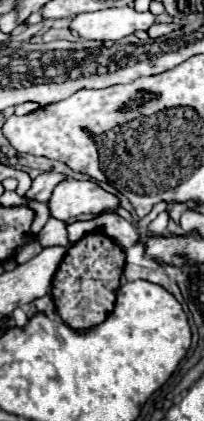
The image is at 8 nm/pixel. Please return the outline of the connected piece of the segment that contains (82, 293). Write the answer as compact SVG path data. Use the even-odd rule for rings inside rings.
M86 233L86 237L82 237L82 241L72 243L68 247L64 259L60 261L58 271L54 273L54 281L52 281L52 299L54 299L58 315L74 329L90 329L90 327L96 327L98 323L102 323L108 317L108 313L114 309L116 289L120 287L124 261L126 261L126 257L124 257L122 247L116 245L104 233Z

